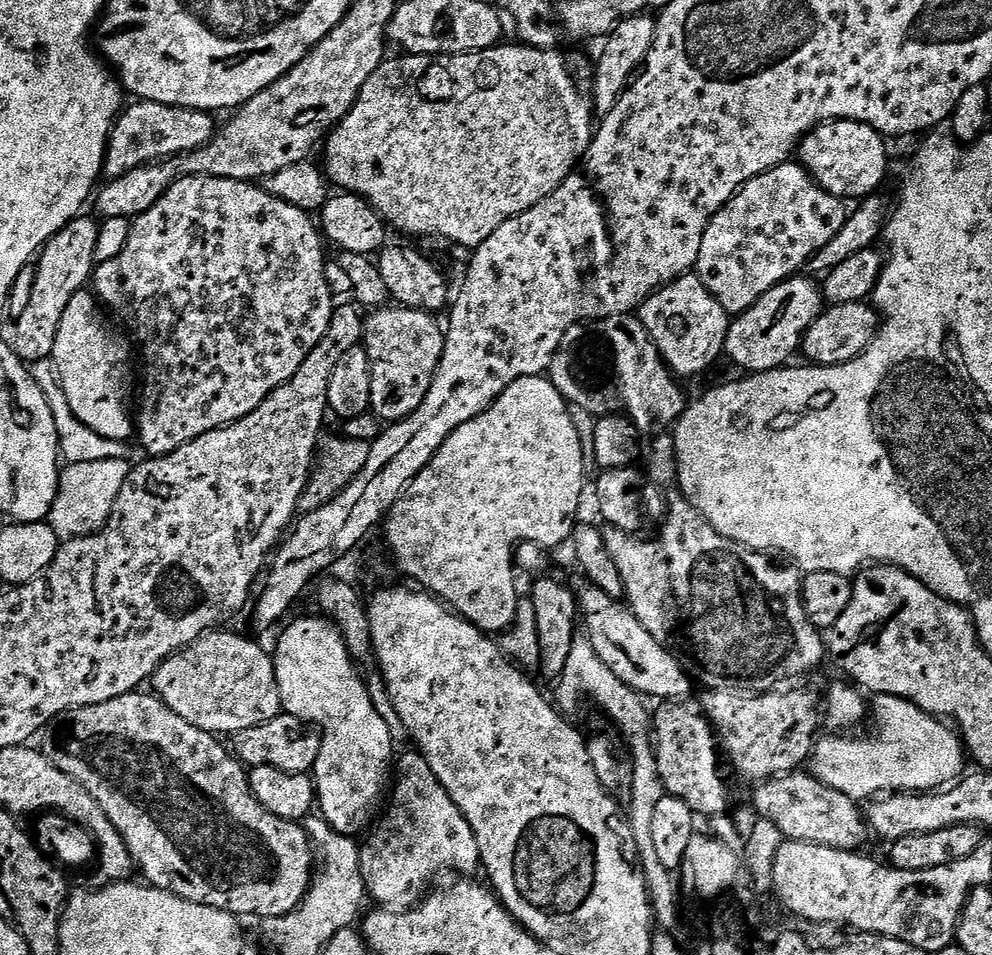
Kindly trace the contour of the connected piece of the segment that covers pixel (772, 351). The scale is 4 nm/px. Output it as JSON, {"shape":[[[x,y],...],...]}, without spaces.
{"shape":[[[797,274],[783,280],[762,294],[762,298],[758,298],[750,310],[739,313],[729,323],[724,356],[732,359],[738,367],[745,368],[743,371],[748,374],[785,367],[791,361],[788,359],[801,351],[805,334],[826,307],[821,285],[807,278],[812,279]]]}

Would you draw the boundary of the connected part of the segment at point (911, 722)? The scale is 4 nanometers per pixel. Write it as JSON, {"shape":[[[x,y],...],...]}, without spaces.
{"shape":[[[877,696],[870,704],[870,720],[876,723],[876,729],[869,736],[856,736],[860,734],[828,734],[828,737],[817,739],[816,746],[812,750],[810,757],[810,772],[818,782],[830,786],[830,790],[838,790],[841,794],[846,794],[846,798],[857,802],[868,802],[873,798],[883,797],[885,794],[895,794],[898,792],[935,792],[943,790],[956,784],[965,775],[964,760],[966,761],[966,749],[958,735],[955,727],[949,726],[943,719],[931,716],[929,712],[923,712],[917,704],[911,704],[908,700],[903,700],[897,696]]]}

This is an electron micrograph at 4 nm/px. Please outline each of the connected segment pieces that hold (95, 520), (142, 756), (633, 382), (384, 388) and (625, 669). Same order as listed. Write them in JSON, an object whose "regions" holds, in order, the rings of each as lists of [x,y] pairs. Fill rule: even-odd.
{"regions":[[[[108,459],[98,462],[74,463],[67,465],[61,471],[58,494],[50,515],[46,519],[61,541],[91,535],[103,528],[125,482],[125,478],[120,476],[120,468],[130,468],[129,461]],[[94,476],[108,476],[108,480],[100,480],[100,488],[92,488]],[[92,492],[100,492],[100,496],[108,496],[108,500],[104,500],[104,504],[96,504],[96,499],[91,496]]],[[[140,690],[127,692],[124,696],[115,696],[110,702],[102,702],[85,708],[71,708],[69,712],[60,713],[42,730],[42,735],[39,737],[40,744],[38,743],[39,751],[44,753],[47,760],[54,762],[54,766],[58,766],[58,770],[70,774],[70,778],[74,778],[74,782],[81,784],[90,794],[90,798],[94,798],[94,802],[98,802],[98,806],[102,806],[102,810],[106,810],[106,818],[110,818],[110,822],[114,822],[118,834],[122,834],[122,838],[130,850],[133,865],[138,869],[139,875],[141,872],[145,876],[143,879],[151,887],[174,894],[186,902],[194,902],[202,906],[217,908],[223,912],[230,912],[237,918],[288,915],[299,908],[312,885],[314,873],[312,841],[308,839],[302,824],[271,813],[255,797],[251,790],[249,769],[228,748],[224,749],[216,741],[219,739],[213,733],[178,718],[178,714],[174,714],[174,710],[167,708],[160,701],[159,696],[155,694],[143,696],[142,693],[143,691]]],[[[636,314],[611,316],[605,320],[576,324],[568,329],[552,356],[550,379],[569,405],[577,404],[582,411],[589,412],[592,418],[619,414],[628,417],[641,430],[652,428],[655,424],[675,425],[690,403],[689,397],[684,397],[684,388],[680,385],[683,383],[668,369]]],[[[380,306],[367,313],[362,347],[370,362],[370,412],[381,422],[395,422],[414,414],[444,353],[445,329],[431,312]]],[[[590,584],[585,587],[580,594],[577,593],[577,609],[584,634],[591,642],[598,658],[622,682],[642,696],[649,697],[650,695],[670,702],[687,699],[693,693],[693,681],[677,657],[675,660],[673,654],[668,652],[669,649],[660,644],[638,622],[627,605],[610,597],[594,585]]]]}

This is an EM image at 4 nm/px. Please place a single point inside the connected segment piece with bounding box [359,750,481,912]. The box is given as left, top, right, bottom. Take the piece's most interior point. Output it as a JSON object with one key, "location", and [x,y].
{"location":[422,833]}

